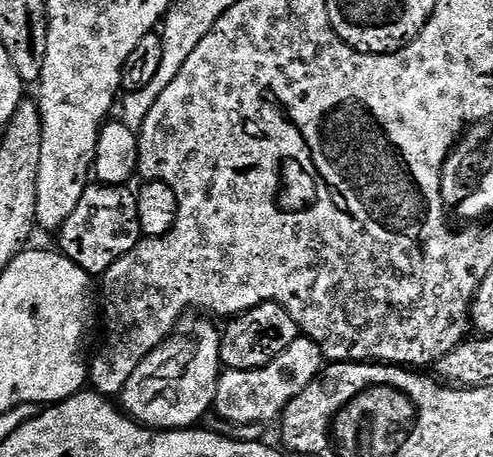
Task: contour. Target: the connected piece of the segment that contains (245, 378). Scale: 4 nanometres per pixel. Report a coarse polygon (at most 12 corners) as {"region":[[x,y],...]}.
{"region":[[301,336],[277,360],[220,375],[214,413],[271,422],[325,359]]}

